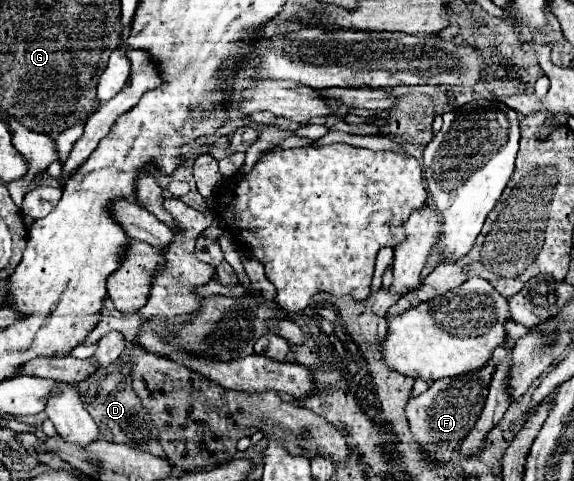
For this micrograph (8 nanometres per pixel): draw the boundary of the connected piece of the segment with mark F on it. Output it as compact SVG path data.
M489 363L485 371L475 371L453 379L439 379L439 383L431 383L431 387L425 393L409 401L405 417L409 421L413 439L419 443L423 455L427 455L425 459L439 465L447 465L451 461L453 451L459 449L461 441L469 435L469 431L473 429L475 421L483 411L491 375L493 375L493 363Z

